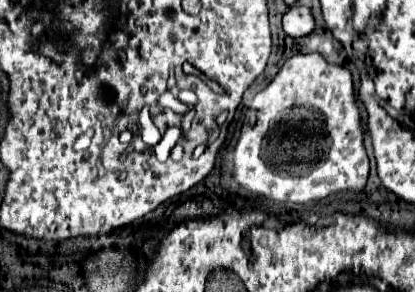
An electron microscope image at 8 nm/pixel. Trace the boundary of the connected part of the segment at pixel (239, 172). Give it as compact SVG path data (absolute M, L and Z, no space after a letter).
M297 54L293 58L289 58L281 70L277 72L277 76L269 82L267 88L263 88L251 102L251 110L255 112L255 122L249 124L249 126L243 126L241 128L241 136L239 136L239 142L233 150L233 180L247 192L255 194L255 196L261 196L265 200L273 200L273 202L295 202L295 204L307 204L307 202L313 202L313 200L323 200L331 194L337 194L337 192L361 192L367 184L367 176L369 176L369 158L365 154L365 146L363 146L363 130L361 130L361 116L359 116L359 108L355 104L355 98L353 98L353 78L351 78L351 72L347 68L341 68L341 66L333 66L333 64L327 64L323 60L323 56L319 54Z

